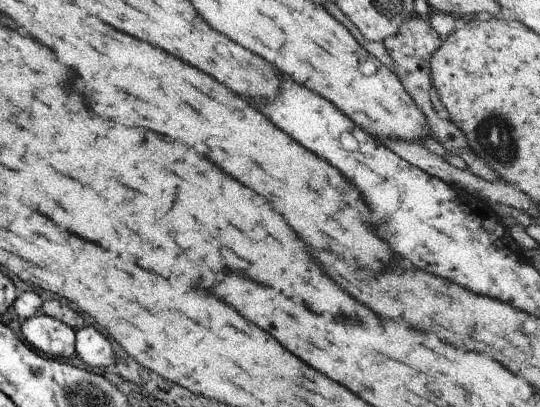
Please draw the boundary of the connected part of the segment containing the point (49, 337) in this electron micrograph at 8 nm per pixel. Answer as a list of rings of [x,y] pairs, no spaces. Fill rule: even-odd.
[[[49,315],[32,316],[21,323],[21,330],[32,349],[50,357],[70,357],[74,353],[74,331]]]

